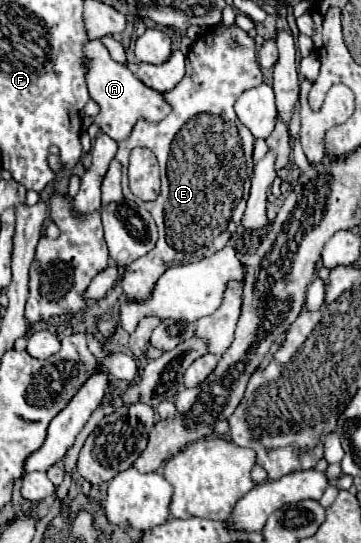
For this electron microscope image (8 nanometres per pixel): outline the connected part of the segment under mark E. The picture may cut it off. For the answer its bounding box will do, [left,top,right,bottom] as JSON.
[116,25,262,305]

